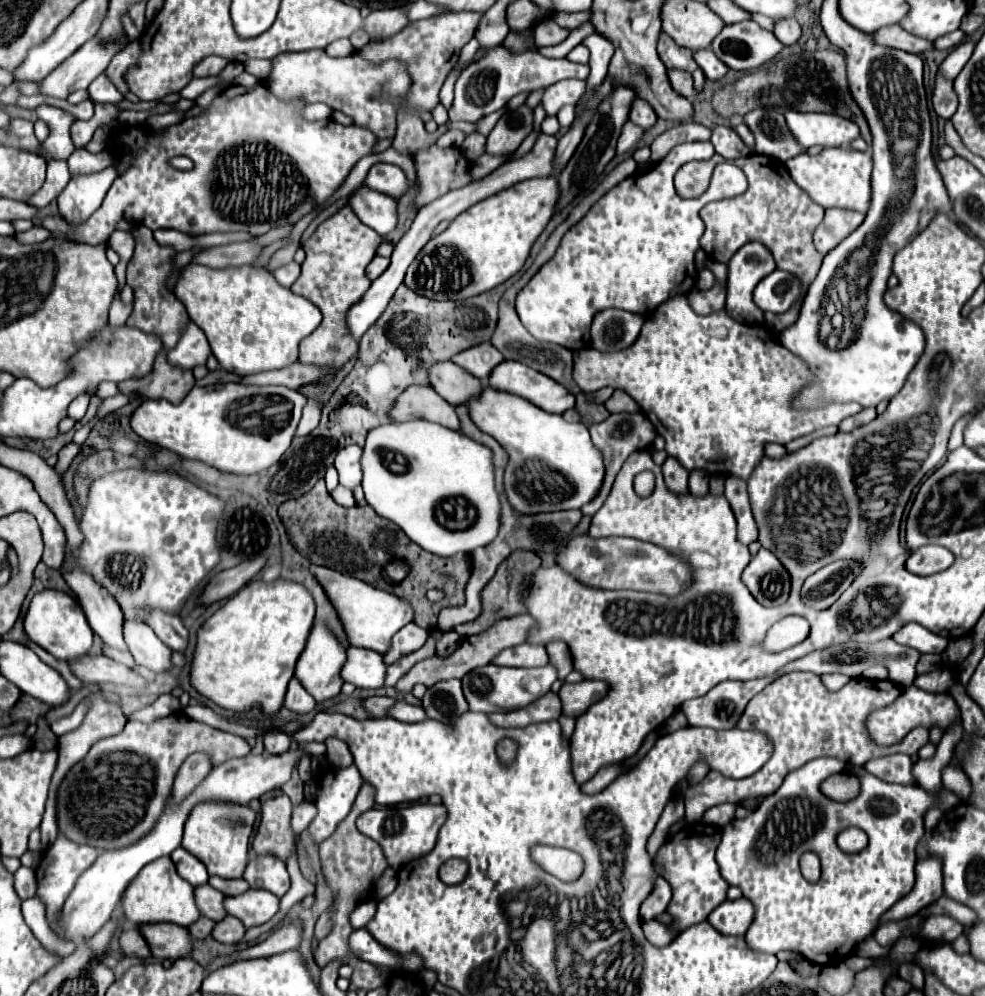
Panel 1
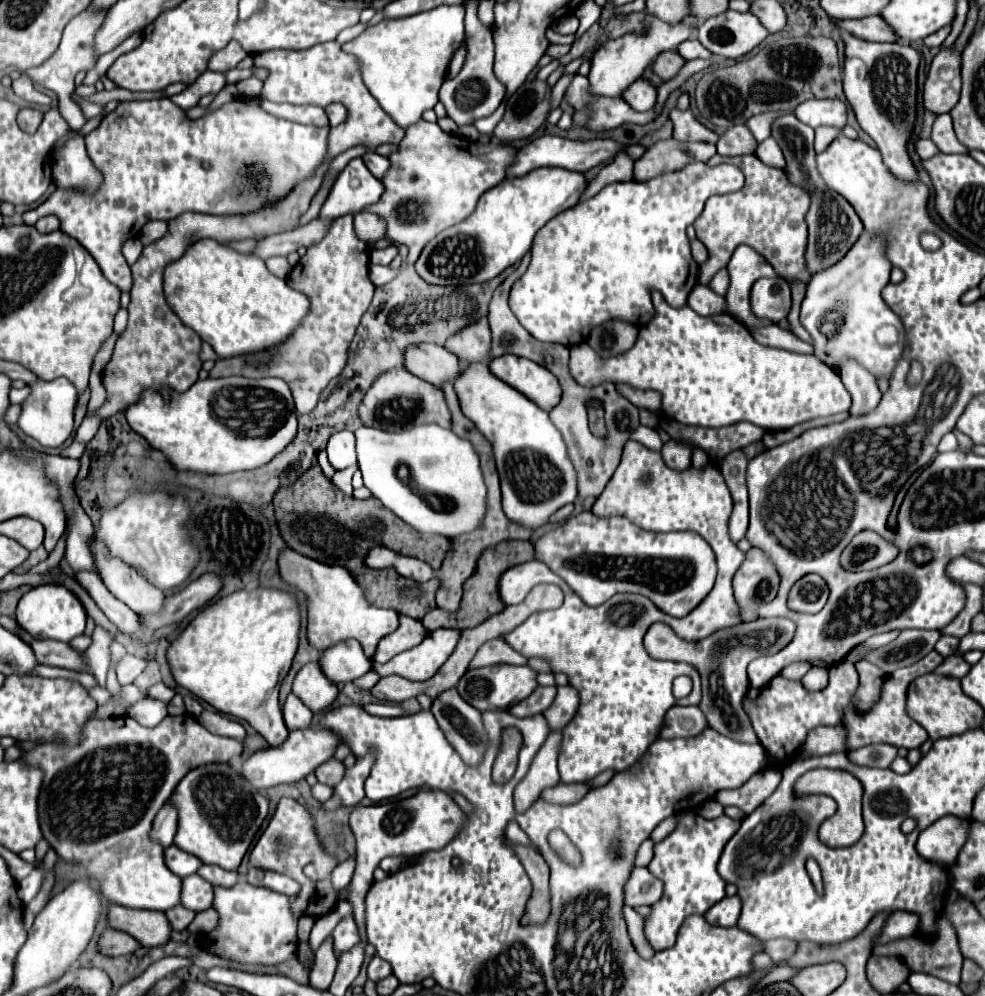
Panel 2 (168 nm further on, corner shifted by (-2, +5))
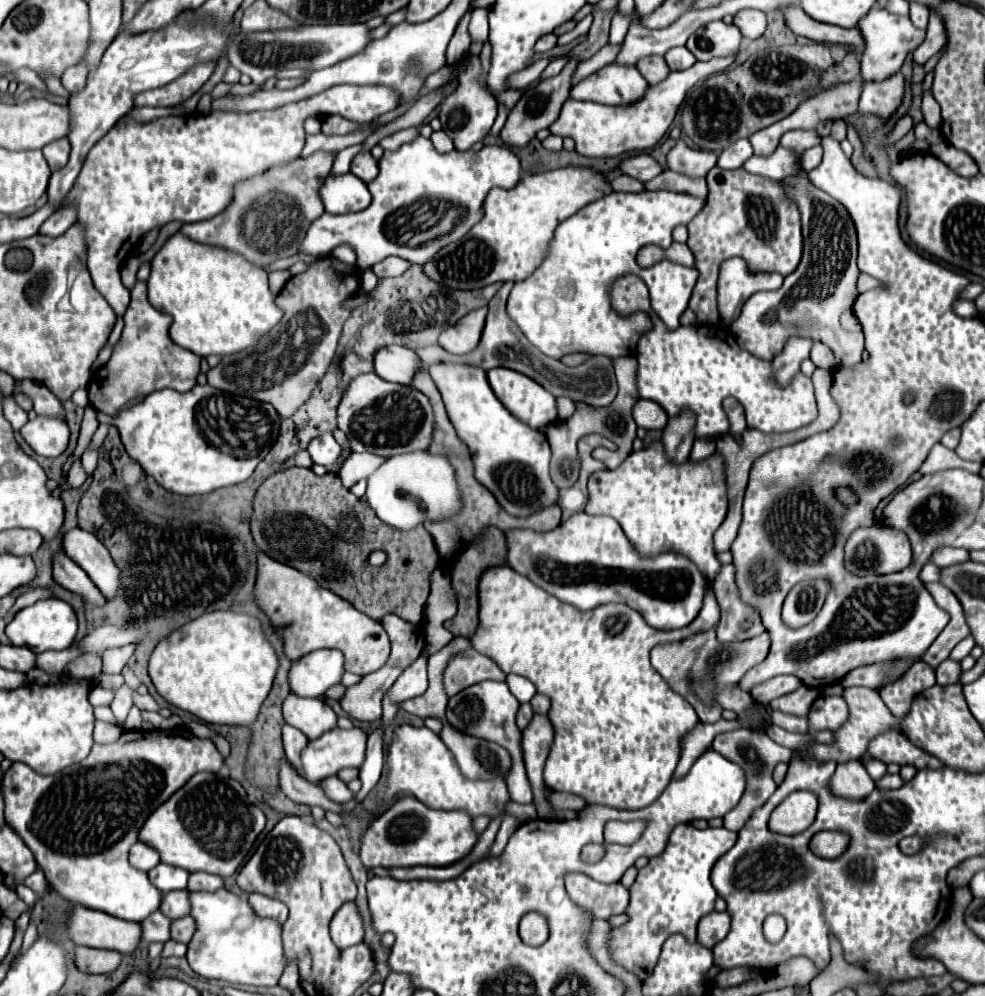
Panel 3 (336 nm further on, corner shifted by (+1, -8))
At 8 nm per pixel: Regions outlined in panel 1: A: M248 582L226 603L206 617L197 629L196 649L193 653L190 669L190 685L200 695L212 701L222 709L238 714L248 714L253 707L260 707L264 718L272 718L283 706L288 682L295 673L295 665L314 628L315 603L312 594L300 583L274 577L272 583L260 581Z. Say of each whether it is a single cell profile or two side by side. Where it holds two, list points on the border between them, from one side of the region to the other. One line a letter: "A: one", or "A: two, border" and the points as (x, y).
A: one

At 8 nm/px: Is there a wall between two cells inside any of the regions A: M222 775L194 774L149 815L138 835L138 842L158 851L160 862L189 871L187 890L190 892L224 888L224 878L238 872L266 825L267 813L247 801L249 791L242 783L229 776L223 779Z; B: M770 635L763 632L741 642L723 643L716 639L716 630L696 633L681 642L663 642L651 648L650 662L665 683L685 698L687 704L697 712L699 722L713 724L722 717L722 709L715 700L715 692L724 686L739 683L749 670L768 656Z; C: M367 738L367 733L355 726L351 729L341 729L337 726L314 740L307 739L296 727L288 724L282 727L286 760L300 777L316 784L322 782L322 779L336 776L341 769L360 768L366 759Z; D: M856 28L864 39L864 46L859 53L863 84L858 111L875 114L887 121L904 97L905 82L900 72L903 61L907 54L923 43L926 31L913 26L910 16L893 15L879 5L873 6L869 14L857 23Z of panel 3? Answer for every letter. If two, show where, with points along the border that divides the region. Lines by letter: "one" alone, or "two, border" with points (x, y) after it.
A: two, border (190, 873), (202, 870), (218, 874), (223, 878)
B: one
C: two, border (309, 740), (300, 752), (301, 771), (304, 777)
D: two, border (899, 72), (897, 71), (885, 79), (863, 81)

